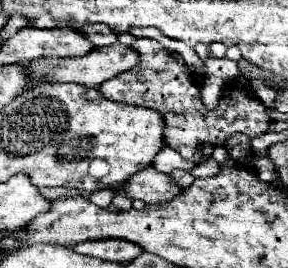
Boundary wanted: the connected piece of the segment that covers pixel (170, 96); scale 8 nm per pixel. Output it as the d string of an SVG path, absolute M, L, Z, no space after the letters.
M149 37L131 39L131 43L127 45L133 45L133 49L141 53L141 61L133 69L101 83L99 91L111 101L123 101L129 105L159 111L165 119L165 141L169 147L179 151L183 159L191 159L199 143L223 145L225 139L233 133L257 137L269 129L271 119L267 117L267 107L257 97L251 97L237 87L229 87L223 91L221 105L217 105L215 111L207 111L199 97L199 85L193 79L191 71L183 65L183 61L171 59L169 51Z

